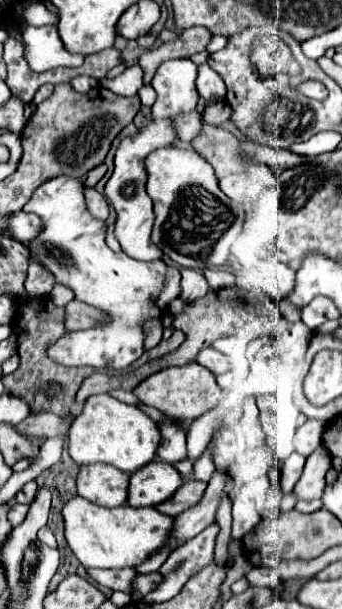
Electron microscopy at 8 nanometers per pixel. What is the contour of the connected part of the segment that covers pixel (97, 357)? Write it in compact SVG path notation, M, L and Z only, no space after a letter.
M54 177L46 183L42 183L30 197L30 201L24 205L26 213L36 213L44 221L44 231L28 243L28 249L36 261L40 261L48 271L54 273L58 283L68 285L76 299L90 303L94 307L100 307L106 311L112 321L104 327L92 327L86 331L70 331L62 339L58 339L54 345L48 347L48 355L66 367L96 367L96 369L126 369L130 363L134 363L144 347L144 331L142 323L148 317L160 317L172 299L180 295L180 273L176 267L166 265L164 261L136 261L128 257L126 253L114 253L106 245L106 223L100 219L94 219L84 201L84 185L78 179L72 177Z

